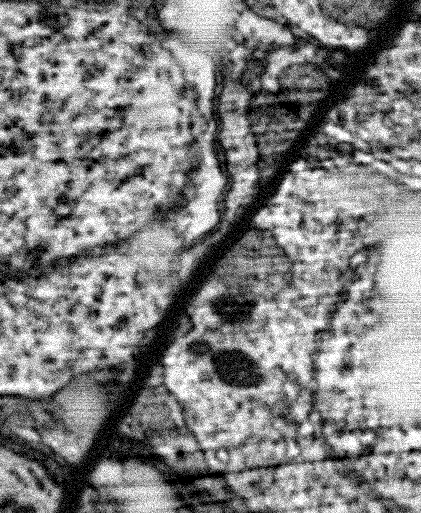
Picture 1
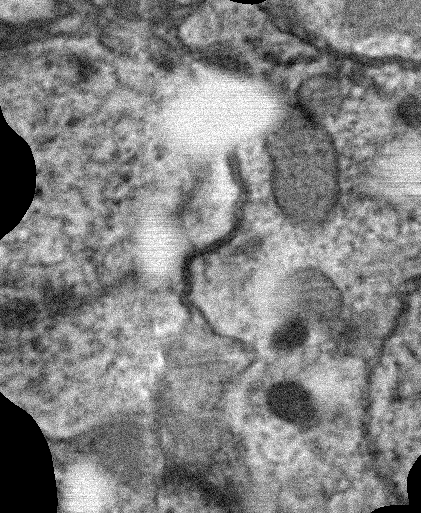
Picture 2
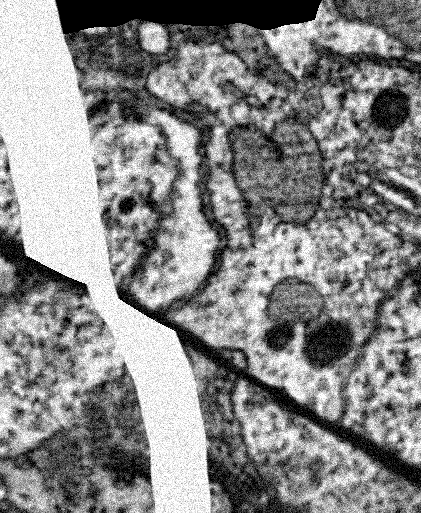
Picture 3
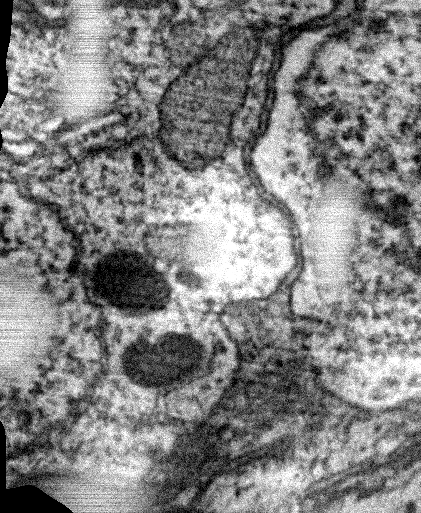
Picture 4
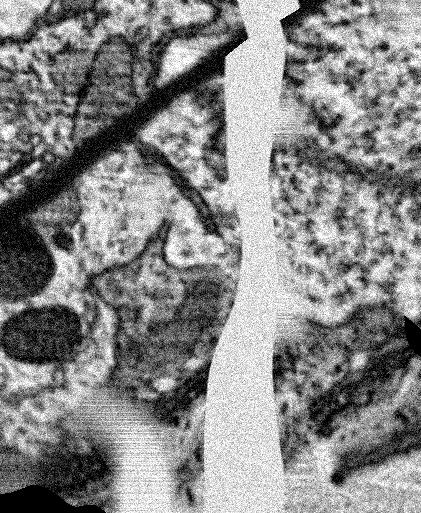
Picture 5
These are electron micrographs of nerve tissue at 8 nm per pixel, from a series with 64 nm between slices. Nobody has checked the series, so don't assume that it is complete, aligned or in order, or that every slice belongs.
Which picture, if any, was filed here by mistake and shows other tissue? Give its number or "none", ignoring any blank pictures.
none

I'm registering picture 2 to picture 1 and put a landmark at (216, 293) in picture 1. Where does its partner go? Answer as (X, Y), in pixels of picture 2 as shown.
(272, 329)

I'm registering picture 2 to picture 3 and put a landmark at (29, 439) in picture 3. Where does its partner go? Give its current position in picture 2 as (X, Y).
(93, 425)

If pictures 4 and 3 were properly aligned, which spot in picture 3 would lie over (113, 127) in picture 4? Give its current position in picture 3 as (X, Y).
(360, 189)

